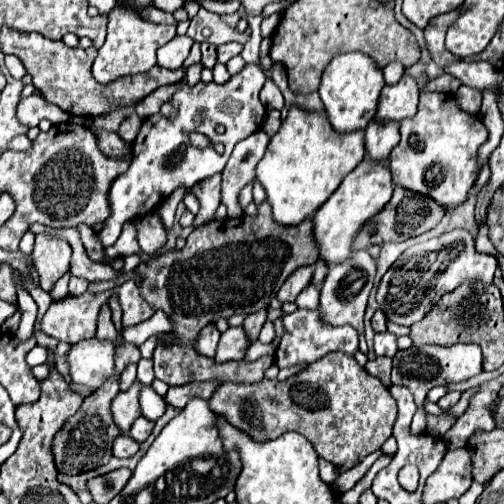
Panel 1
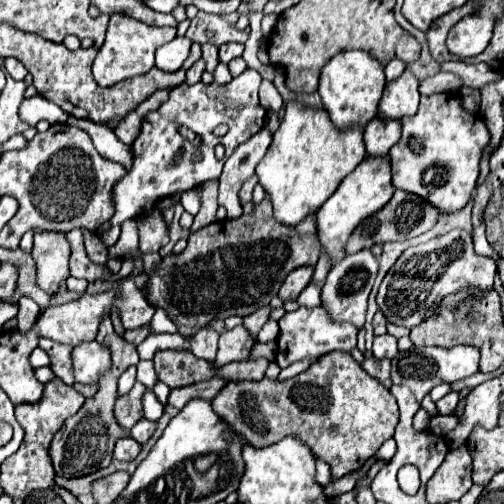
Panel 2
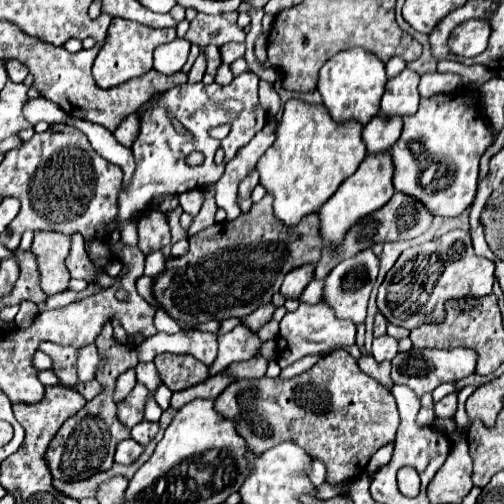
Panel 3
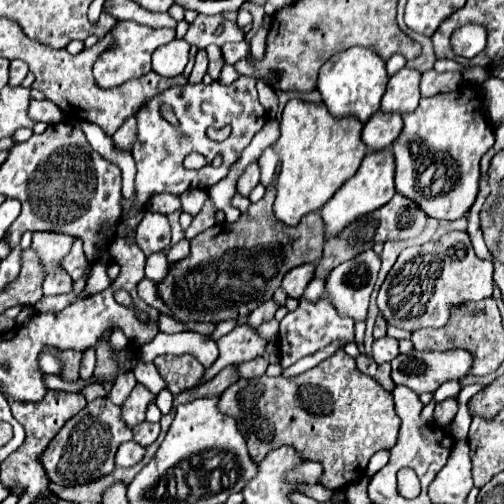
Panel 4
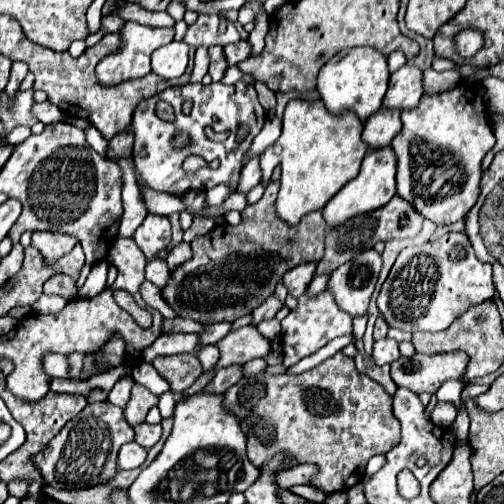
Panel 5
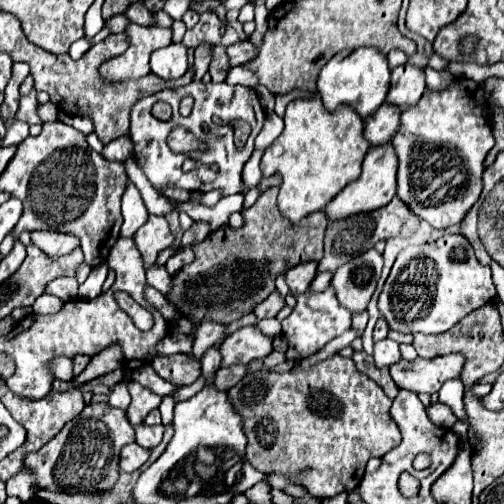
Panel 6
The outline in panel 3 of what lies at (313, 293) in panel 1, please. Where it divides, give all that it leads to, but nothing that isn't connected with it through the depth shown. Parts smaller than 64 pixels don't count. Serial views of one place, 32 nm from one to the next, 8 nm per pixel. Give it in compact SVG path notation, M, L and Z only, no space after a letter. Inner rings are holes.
M312 280L306 290L302 292L300 296L300 302L308 302L308 304L318 304L322 300L322 294L324 294L324 282L318 282L318 280Z

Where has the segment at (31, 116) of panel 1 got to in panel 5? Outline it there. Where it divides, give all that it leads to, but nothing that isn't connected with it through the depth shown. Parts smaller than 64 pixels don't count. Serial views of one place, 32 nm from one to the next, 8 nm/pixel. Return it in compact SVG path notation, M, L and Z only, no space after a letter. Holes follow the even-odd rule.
M42 102L42 104L34 104L34 108L32 108L32 112L34 112L34 116L40 120L40 122L44 122L44 124L48 124L48 122L58 122L58 120L62 120L62 112L52 104L52 102Z

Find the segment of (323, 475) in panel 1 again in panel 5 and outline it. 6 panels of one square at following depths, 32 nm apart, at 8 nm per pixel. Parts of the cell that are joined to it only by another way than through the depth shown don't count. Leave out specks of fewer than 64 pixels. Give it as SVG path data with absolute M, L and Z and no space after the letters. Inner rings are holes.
M302 464L290 470L282 471L281 474L278 474L276 480L280 482L280 488L290 488L294 485L308 484L317 470L317 466L313 464Z

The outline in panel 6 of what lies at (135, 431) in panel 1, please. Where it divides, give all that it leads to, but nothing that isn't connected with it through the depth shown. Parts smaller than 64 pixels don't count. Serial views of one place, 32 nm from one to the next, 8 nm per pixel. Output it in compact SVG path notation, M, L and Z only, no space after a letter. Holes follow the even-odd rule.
M144 424L136 426L136 442L142 448L148 448L150 450L150 448L158 446L162 442L162 436L164 436L164 426L162 424L160 426L152 426L152 428L148 428Z

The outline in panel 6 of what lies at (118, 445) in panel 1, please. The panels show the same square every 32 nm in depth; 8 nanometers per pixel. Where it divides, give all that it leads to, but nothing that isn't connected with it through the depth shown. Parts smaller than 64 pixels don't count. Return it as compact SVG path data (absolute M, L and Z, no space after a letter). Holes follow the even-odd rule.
M136 442L124 446L122 454L120 454L120 470L122 472L134 472L148 460L148 456L150 456L150 450L140 448Z

